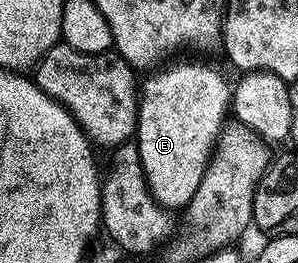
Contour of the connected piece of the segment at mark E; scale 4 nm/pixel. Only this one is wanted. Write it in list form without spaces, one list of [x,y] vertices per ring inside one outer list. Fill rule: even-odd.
[[[175,63],[147,80],[142,80],[139,98],[139,119],[135,124],[134,142],[139,144],[139,156],[152,197],[168,209],[184,208],[191,202],[205,169],[211,163],[215,143],[229,119],[232,84],[215,67],[207,63]]]

